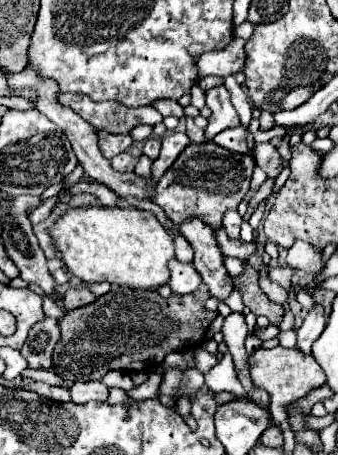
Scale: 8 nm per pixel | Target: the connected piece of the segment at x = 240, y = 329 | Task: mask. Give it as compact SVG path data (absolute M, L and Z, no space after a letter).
M230 313L226 319L224 319L224 327L222 327L222 335L224 335L224 341L228 345L228 351L232 353L234 357L234 367L238 371L238 379L240 383L246 387L248 391L248 397L258 403L264 403L268 407L268 393L262 391L262 389L254 389L252 385L252 379L250 379L250 371L248 371L248 353L244 349L244 339L246 339L246 333L248 333L248 327L244 323L244 315L240 313Z

